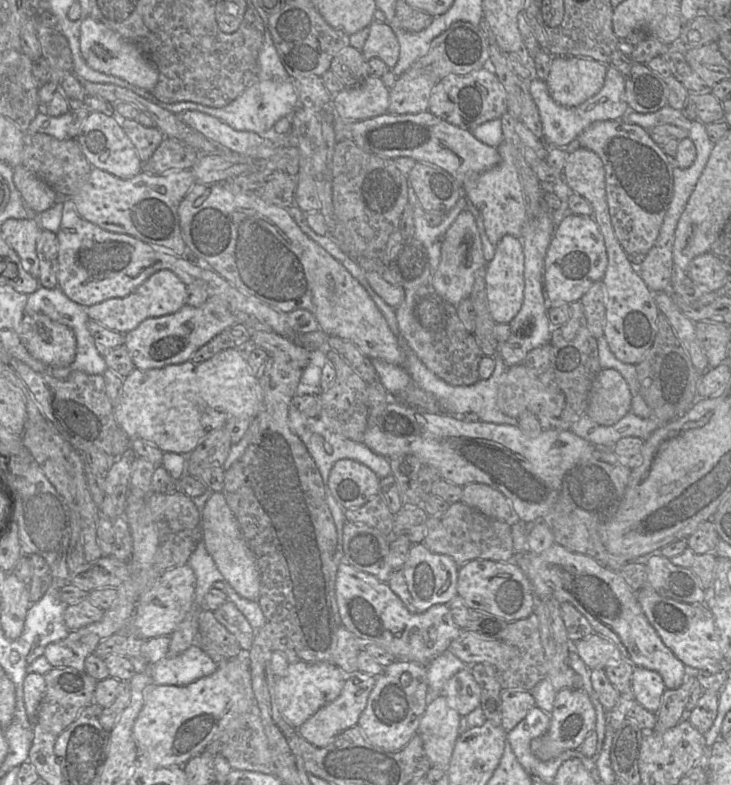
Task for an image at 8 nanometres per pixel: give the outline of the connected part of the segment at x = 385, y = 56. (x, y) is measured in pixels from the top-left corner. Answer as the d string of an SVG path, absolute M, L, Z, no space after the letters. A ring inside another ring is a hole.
M372 22L369 26L369 36L361 52L367 60L379 58L392 69L398 62L400 45L387 23Z

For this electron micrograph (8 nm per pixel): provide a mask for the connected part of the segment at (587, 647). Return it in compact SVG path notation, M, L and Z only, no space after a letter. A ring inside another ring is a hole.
M596 633L575 642L577 653L590 669L602 669L623 658L619 648L609 639Z

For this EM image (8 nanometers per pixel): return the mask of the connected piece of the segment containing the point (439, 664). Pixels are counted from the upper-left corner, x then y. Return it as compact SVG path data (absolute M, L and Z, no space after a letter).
M448 650L434 658L425 666L428 681L428 692L426 697L428 704L441 694L445 683L453 675L468 667Z

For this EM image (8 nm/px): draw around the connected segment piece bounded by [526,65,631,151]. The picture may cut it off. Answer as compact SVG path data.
M608 65L606 69L604 84L600 91L575 107L566 107L555 102L546 83L535 75L532 75L526 82L540 115L543 127L542 141L547 147L555 146L566 151L567 146L593 123L619 120L628 110L631 110L625 98L624 75L611 65Z

